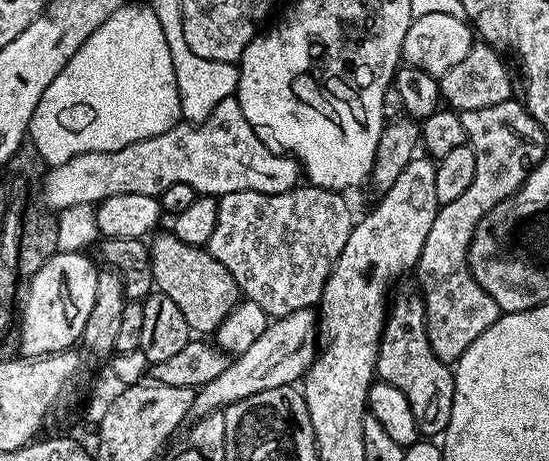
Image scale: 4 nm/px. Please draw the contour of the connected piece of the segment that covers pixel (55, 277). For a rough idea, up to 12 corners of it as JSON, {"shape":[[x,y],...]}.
{"shape":[[57,252],[30,278],[18,350],[73,349],[94,309],[98,266]]}

